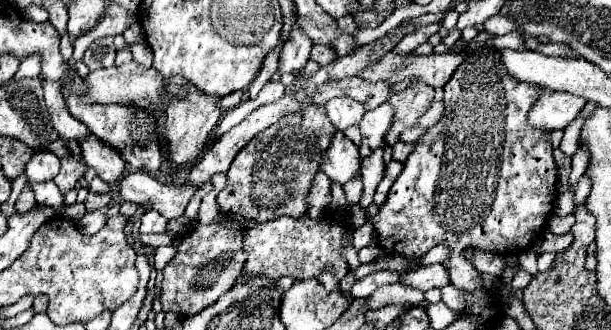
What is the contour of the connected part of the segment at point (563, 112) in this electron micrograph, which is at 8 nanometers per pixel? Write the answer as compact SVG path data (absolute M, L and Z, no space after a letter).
M544 93L530 111L530 123L544 131L564 129L586 105L586 99L572 93Z

